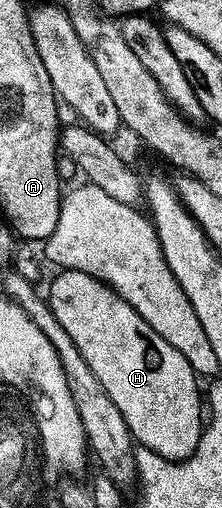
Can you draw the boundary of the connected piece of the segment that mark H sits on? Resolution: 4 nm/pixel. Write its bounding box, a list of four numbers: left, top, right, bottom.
[46,269,202,461]

